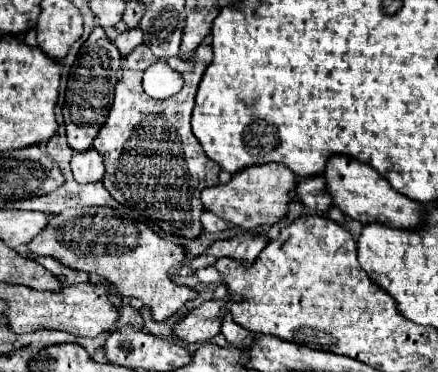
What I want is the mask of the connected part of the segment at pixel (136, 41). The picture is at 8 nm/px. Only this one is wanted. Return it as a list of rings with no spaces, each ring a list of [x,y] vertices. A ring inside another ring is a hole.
[[[138,26],[137,28],[117,34],[113,41],[121,56],[126,57],[133,51],[135,47],[142,43],[143,32],[140,26]]]

